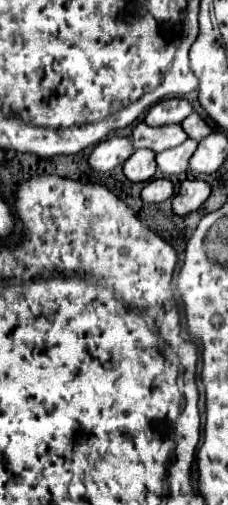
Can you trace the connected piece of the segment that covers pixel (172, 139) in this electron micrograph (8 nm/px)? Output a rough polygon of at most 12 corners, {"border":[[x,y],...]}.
{"border":[[140,121],[132,131],[134,147],[164,149],[184,143],[180,123],[152,127]]}

